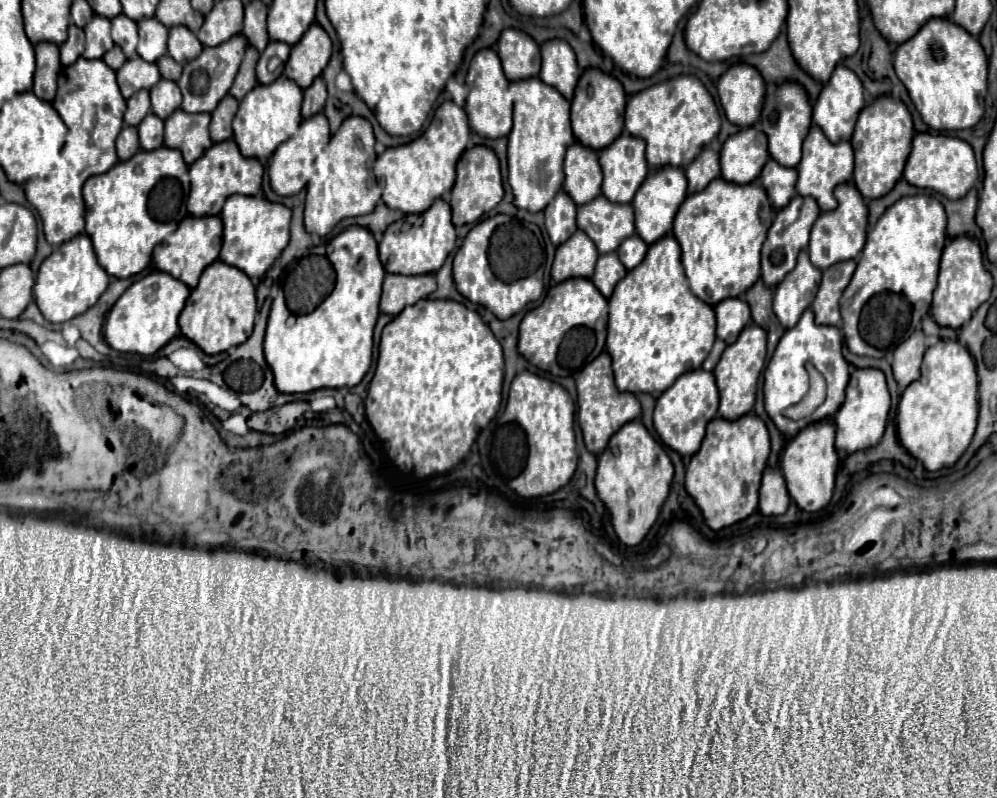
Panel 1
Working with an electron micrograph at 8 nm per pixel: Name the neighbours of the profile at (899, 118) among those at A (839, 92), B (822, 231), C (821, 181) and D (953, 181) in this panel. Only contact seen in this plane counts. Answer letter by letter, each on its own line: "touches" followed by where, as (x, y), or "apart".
A: touches (856, 120)
B: touches (859, 191)
C: touches (854, 158)
D: touches (908, 154)

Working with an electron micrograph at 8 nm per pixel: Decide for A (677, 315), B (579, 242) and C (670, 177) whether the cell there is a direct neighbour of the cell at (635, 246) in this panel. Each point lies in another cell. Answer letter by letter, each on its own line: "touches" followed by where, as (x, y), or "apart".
A: touches (641, 261)
B: apart
C: touches (642, 238)

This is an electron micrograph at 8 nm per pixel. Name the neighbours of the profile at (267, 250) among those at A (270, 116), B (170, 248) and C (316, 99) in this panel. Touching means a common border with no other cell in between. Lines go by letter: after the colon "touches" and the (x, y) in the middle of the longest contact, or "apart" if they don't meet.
A: apart
B: touches (222, 234)
C: apart

